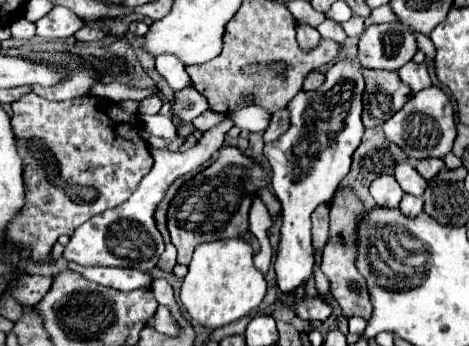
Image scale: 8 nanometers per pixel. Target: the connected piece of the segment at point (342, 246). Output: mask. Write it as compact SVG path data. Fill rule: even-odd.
M344 187L340 191L336 191L332 207L330 207L330 239L324 247L322 253L322 273L330 279L332 285L332 297L336 299L336 303L342 309L342 315L346 319L358 315L362 319L370 319L370 295L368 295L368 287L366 281L362 279L362 273L358 271L356 263L354 263L354 255L356 255L356 247L352 247L354 243L354 231L358 229L358 223L362 223L362 215L366 215L366 205L360 201L360 197L356 197L356 193L350 187ZM348 281L356 281L360 285L360 295L354 295L348 289Z

